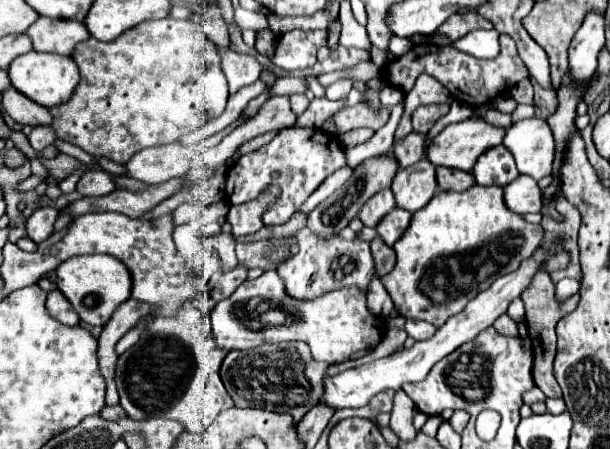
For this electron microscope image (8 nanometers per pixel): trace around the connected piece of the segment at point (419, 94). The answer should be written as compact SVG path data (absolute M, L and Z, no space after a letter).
M420 74L414 88L406 94L404 100L404 114L396 130L396 138L404 138L412 130L412 112L422 106L422 104L440 104L440 102L450 102L452 96L450 92L432 76Z

